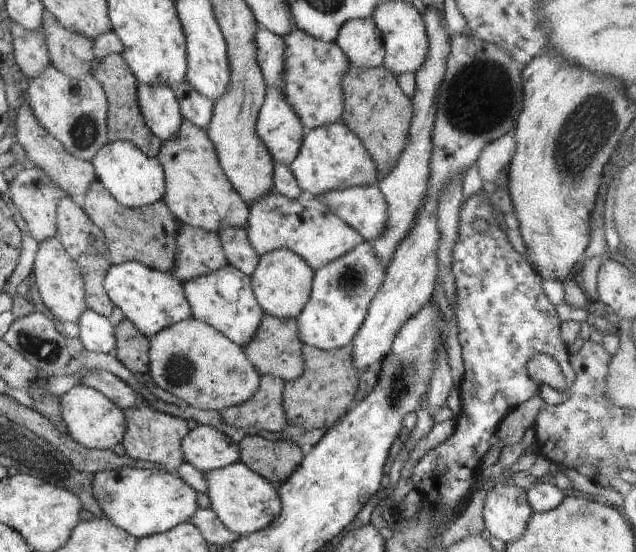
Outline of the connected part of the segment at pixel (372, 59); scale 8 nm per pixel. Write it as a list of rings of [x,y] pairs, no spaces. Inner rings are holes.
[[[371,18],[346,21],[336,42],[352,65],[376,68],[384,63],[383,38]]]

